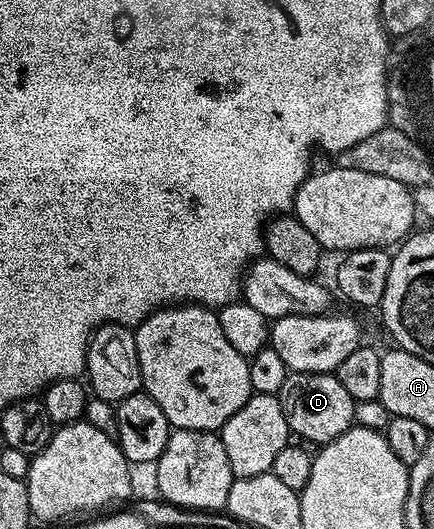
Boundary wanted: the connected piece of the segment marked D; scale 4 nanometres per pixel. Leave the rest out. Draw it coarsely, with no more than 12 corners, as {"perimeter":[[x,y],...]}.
{"perimeter":[[287,372],[276,396],[291,434],[327,445],[355,424],[334,373]]}

